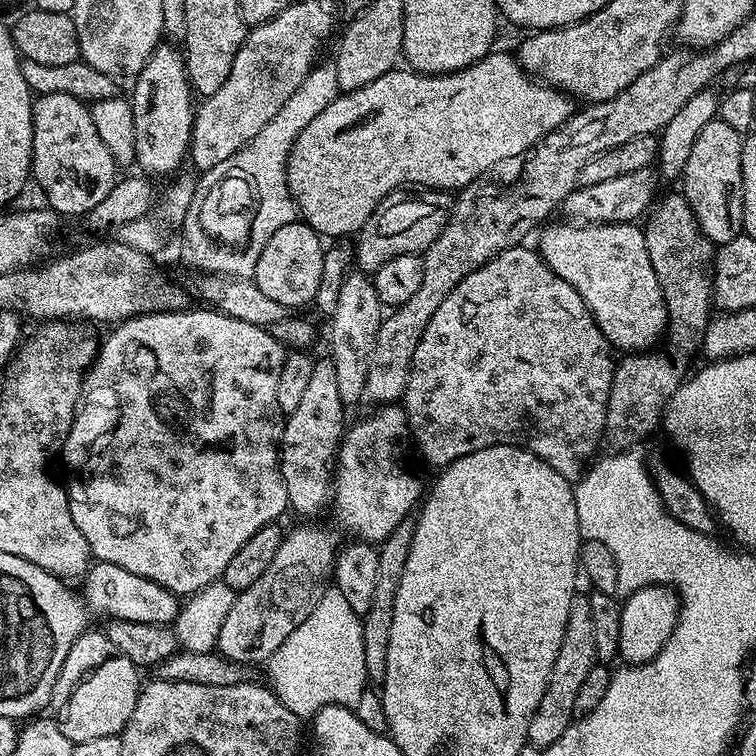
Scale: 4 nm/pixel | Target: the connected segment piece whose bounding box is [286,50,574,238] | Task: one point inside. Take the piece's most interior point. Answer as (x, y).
(442, 132)

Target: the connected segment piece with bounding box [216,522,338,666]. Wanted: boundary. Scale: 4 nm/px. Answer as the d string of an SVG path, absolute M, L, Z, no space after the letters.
M316 522L301 524L304 524L301 528L285 535L282 546L278 546L278 554L274 554L262 578L258 578L254 586L236 594L234 606L230 606L226 622L222 622L216 643L220 655L227 660L249 666L263 665L274 650L278 650L278 646L282 646L282 642L306 622L310 610L314 610L322 594L333 583L338 543Z

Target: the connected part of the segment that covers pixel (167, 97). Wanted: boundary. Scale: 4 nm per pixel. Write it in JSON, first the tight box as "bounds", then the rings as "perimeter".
{"bounds":[130,42,194,178],"perimeter":[[[161,42],[150,62],[146,62],[146,66],[142,66],[140,73],[134,77],[133,84],[136,85],[132,88],[130,103],[134,110],[136,164],[139,171],[149,178],[171,177],[183,160],[185,163],[192,146],[194,93],[188,82],[183,51],[171,43]]]}

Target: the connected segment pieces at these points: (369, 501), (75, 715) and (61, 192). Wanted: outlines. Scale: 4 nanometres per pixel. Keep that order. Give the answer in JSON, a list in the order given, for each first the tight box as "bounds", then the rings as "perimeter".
[{"bounds":[334,403,422,542],"perimeter":[[[386,403],[371,409],[369,416],[364,416],[356,425],[349,427],[345,431],[340,448],[336,451],[334,461],[334,508],[336,504],[336,516],[340,519],[340,524],[344,528],[349,528],[353,532],[353,537],[359,538],[364,542],[379,542],[386,539],[394,530],[394,526],[398,526],[404,520],[409,519],[413,515],[414,509],[421,503],[422,488],[420,492],[420,480],[414,473],[408,469],[408,448],[410,452],[410,433],[408,430],[408,415],[404,413],[403,407],[399,403]]]},{"bounds":[51,631,142,744],"perimeter":[[[84,631],[72,643],[52,691],[51,719],[73,744],[89,738],[119,736],[126,722],[130,722],[130,714],[134,714],[142,687],[136,664],[103,631],[92,631]]]},{"bounds":[31,94,118,217],"perimeter":[[[46,94],[45,96],[36,96],[32,102],[32,129],[34,130],[34,138],[32,139],[32,175],[31,179],[34,184],[44,191],[47,207],[61,217],[80,216],[87,217],[90,210],[94,210],[94,206],[98,206],[98,202],[102,202],[102,198],[106,198],[106,194],[110,194],[110,190],[114,190],[118,179],[118,169],[114,158],[110,158],[110,150],[106,150],[106,146],[102,142],[102,137],[98,134],[98,130],[94,127],[94,118],[92,117],[92,109],[85,101],[74,98],[70,94]]]}]

